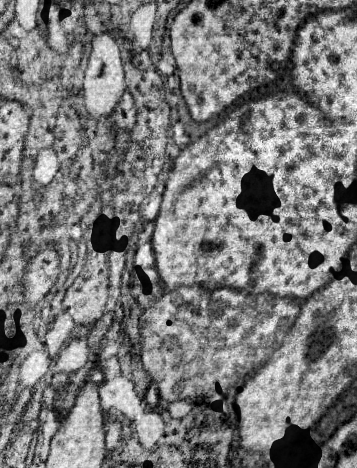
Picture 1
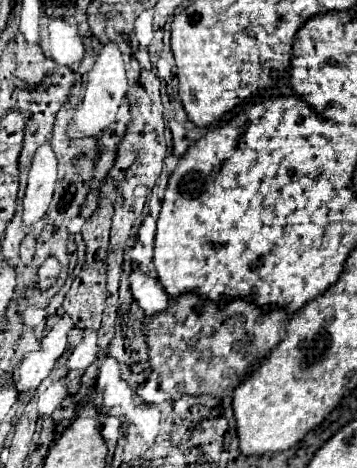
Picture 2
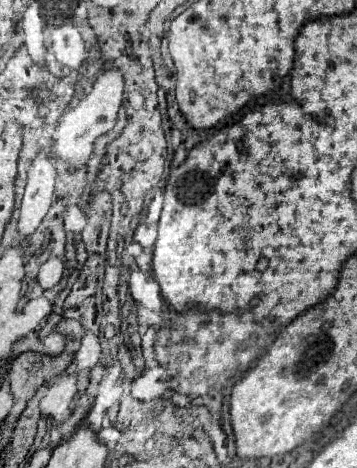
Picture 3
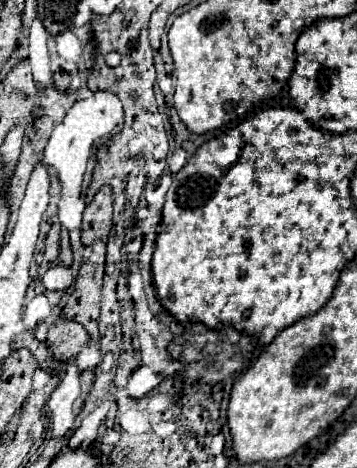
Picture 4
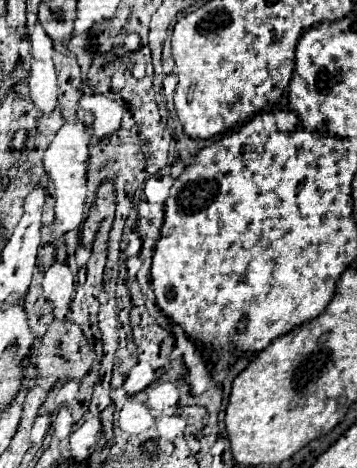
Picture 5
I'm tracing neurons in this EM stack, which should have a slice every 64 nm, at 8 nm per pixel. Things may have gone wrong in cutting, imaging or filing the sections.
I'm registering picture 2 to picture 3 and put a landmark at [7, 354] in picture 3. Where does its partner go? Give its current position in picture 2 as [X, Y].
[7, 354]

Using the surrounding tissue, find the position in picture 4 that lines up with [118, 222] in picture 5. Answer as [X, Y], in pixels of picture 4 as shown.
[118, 222]

